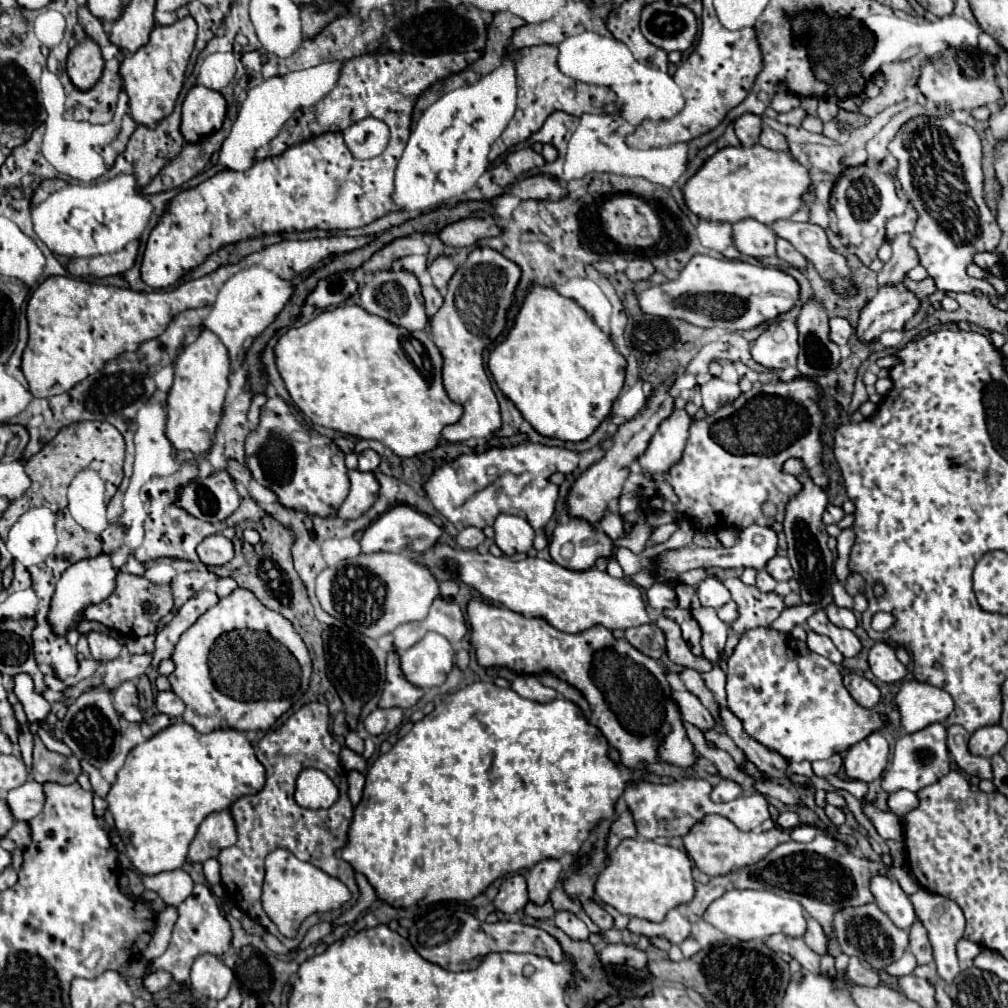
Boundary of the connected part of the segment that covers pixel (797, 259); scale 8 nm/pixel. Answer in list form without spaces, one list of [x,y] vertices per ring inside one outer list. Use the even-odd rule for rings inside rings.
[[[778,238],[776,254],[778,254],[778,258],[786,260],[790,266],[794,266],[794,268],[798,268],[798,270],[806,270],[806,258],[804,258],[788,240]]]

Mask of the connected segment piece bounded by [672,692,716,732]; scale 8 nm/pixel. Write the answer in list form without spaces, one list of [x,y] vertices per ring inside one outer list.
[[[672,692],[672,698],[676,700],[682,718],[690,724],[694,724],[696,728],[700,728],[702,732],[716,728],[716,720],[712,718],[712,714],[706,710],[706,706],[702,706],[702,702],[690,694],[690,692]]]

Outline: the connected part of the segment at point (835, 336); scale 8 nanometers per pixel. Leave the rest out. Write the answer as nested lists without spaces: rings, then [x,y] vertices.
[[[830,318],[830,338],[838,346],[846,346],[850,336],[854,334],[854,328],[846,318]]]

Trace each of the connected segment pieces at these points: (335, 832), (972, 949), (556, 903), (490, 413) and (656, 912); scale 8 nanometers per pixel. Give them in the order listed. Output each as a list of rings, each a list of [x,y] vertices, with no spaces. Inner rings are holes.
[[[310,702],[310,704],[304,704],[302,710],[294,712],[282,726],[266,732],[266,736],[256,746],[256,758],[266,768],[266,784],[260,792],[242,796],[232,804],[230,810],[232,810],[234,820],[238,822],[238,842],[230,848],[220,850],[220,854],[216,858],[220,862],[220,876],[222,876],[222,886],[224,886],[226,898],[234,906],[238,906],[244,914],[248,914],[252,920],[256,920],[266,932],[276,936],[288,948],[296,948],[314,924],[318,924],[322,920],[332,924],[340,914],[344,914],[348,908],[352,908],[360,898],[352,866],[334,854],[338,848],[342,848],[346,844],[346,834],[348,834],[348,826],[352,822],[354,806],[348,798],[346,770],[340,766],[340,748],[342,746],[330,734],[328,724],[330,724],[328,706],[320,704],[320,702]],[[304,768],[324,770],[324,774],[328,774],[334,780],[334,784],[340,788],[340,800],[334,806],[330,806],[326,810],[308,810],[308,808],[300,808],[296,804],[294,794],[290,792],[290,782],[296,782],[298,772]],[[276,848],[286,848],[296,858],[316,864],[320,870],[328,872],[330,876],[336,876],[340,882],[348,884],[348,890],[352,892],[352,900],[348,904],[344,904],[340,910],[310,916],[302,924],[302,930],[298,932],[298,936],[294,940],[290,940],[278,932],[278,928],[264,914],[262,904],[260,904],[262,880],[264,880],[264,858],[266,858],[266,854],[270,854]]]
[[[964,938],[958,940],[958,944],[956,944],[958,960],[960,960],[960,962],[966,962],[966,964],[972,962],[972,960],[980,954],[980,950],[982,950],[982,948],[980,948],[978,944],[972,944],[970,940],[964,940]]]
[[[560,886],[552,890],[552,894],[550,894],[550,902],[552,902],[552,908],[554,908],[556,912],[560,912],[560,910],[568,910],[568,912],[576,914],[580,920],[586,920],[586,918],[584,918],[584,910],[580,908],[580,904],[574,902],[574,900],[570,900],[568,894],[566,894]]]
[[[478,246],[454,272],[454,276],[448,282],[448,294],[444,296],[442,308],[430,318],[432,340],[444,358],[444,388],[454,402],[464,406],[462,418],[456,424],[446,426],[442,430],[442,436],[450,442],[484,438],[502,426],[500,406],[482,362],[482,352],[488,346],[488,342],[480,334],[504,332],[506,312],[514,304],[514,292],[520,282],[520,276],[522,270],[516,262],[504,258],[494,248]]]
[[[628,838],[610,854],[610,864],[596,880],[596,896],[620,914],[662,922],[668,910],[694,898],[692,860],[684,850],[662,846],[652,840]]]

